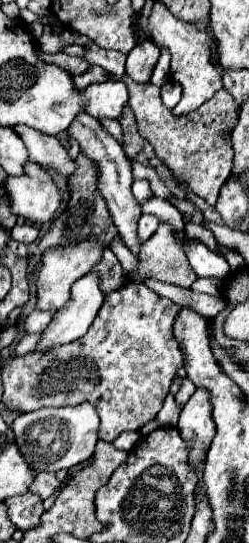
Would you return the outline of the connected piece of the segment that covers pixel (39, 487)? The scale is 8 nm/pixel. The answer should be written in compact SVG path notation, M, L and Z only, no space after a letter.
M41 472L35 476L35 480L31 482L29 486L29 492L37 494L41 500L47 500L49 496L53 496L57 492L57 488L61 486L61 482L55 478L55 474L47 474L47 472Z

